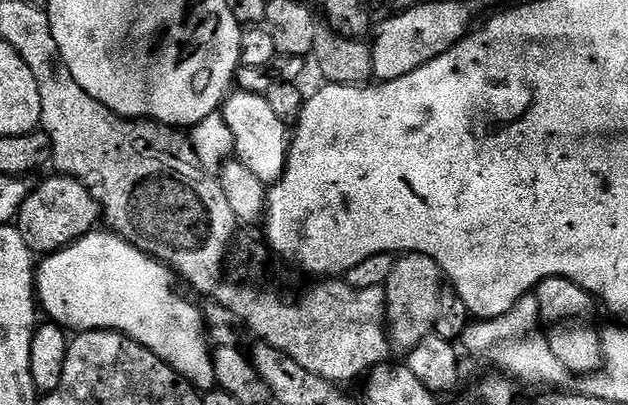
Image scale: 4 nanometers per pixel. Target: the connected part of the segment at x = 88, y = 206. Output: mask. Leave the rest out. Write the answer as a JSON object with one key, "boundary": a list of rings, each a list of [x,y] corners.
{"boundary":[[[53,175],[27,191],[16,215],[18,233],[24,238],[27,249],[34,254],[49,254],[66,247],[71,241],[91,231],[97,225],[94,223],[100,220],[98,204],[77,178]]]}

